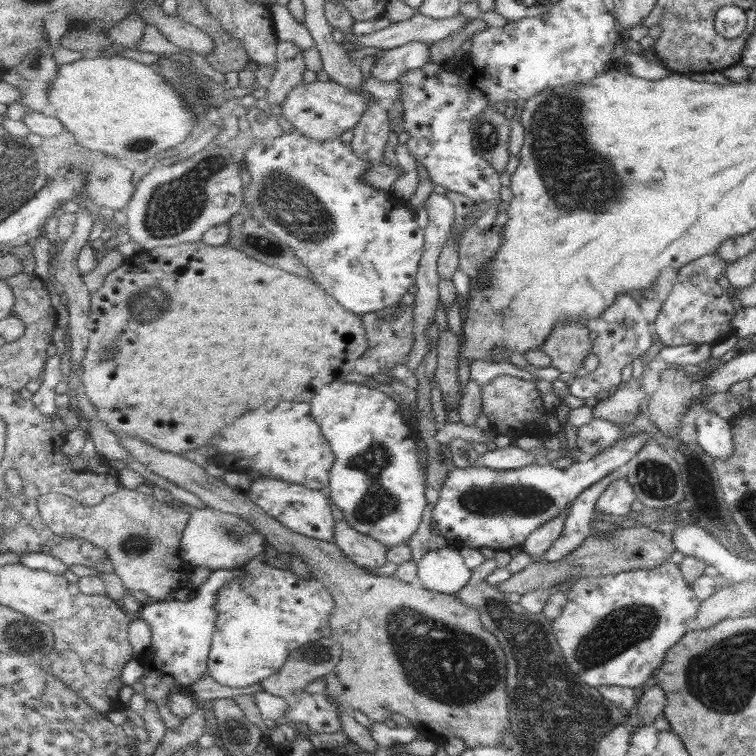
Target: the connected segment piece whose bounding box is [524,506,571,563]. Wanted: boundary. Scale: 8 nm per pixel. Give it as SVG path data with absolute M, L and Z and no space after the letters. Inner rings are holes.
M571 506L559 516L541 526L524 544L524 550L531 554L537 563L543 560L547 552L556 544L556 541L562 536L566 528L566 519L568 518Z

